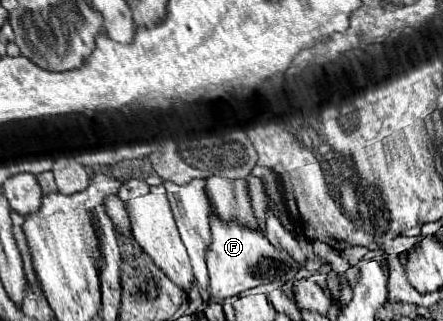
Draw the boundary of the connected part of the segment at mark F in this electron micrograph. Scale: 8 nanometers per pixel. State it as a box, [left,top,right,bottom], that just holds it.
[207,216,299,298]

